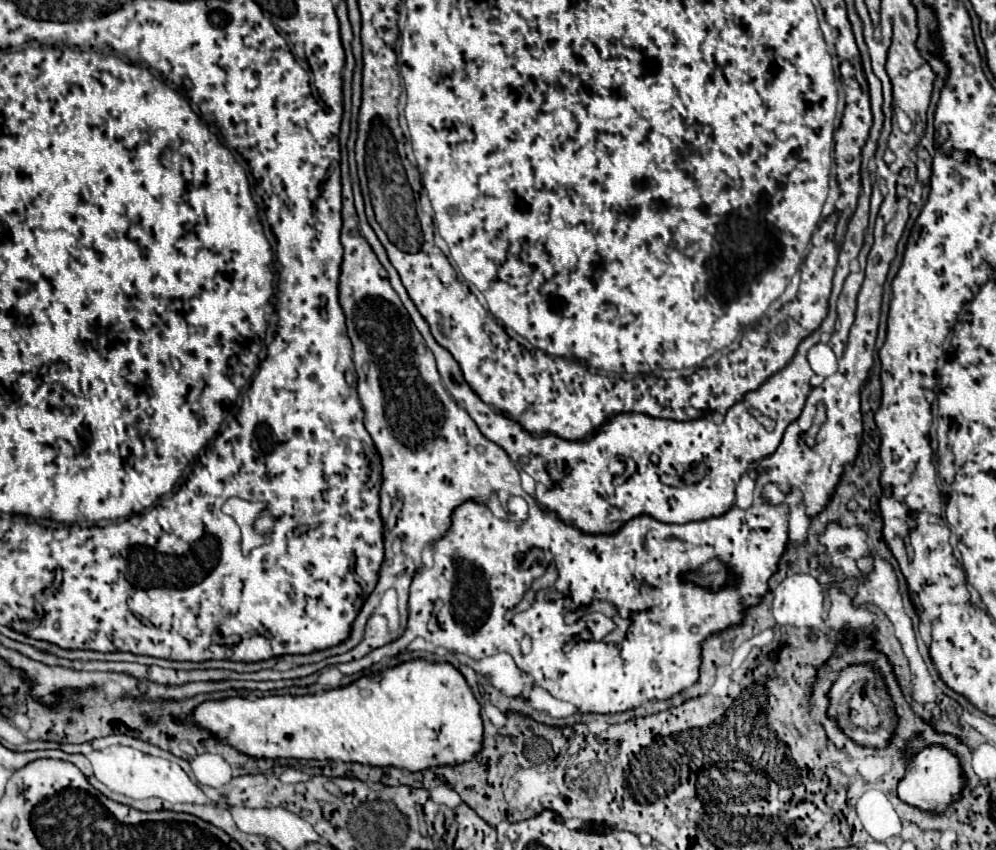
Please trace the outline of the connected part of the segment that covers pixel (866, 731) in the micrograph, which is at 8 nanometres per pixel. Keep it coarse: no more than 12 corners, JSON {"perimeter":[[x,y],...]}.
{"perimeter":[[867,666],[839,674],[829,692],[841,728],[885,746],[893,704]]}

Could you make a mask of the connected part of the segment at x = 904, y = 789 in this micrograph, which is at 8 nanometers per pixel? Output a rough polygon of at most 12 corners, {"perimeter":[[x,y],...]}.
{"perimeter":[[933,746],[909,762],[899,798],[943,812],[965,780],[959,762]]}

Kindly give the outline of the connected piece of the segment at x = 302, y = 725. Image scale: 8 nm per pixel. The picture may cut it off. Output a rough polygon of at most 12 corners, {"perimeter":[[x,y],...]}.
{"perimeter":[[447,662],[313,696],[203,702],[253,758],[409,772],[483,748]]}

